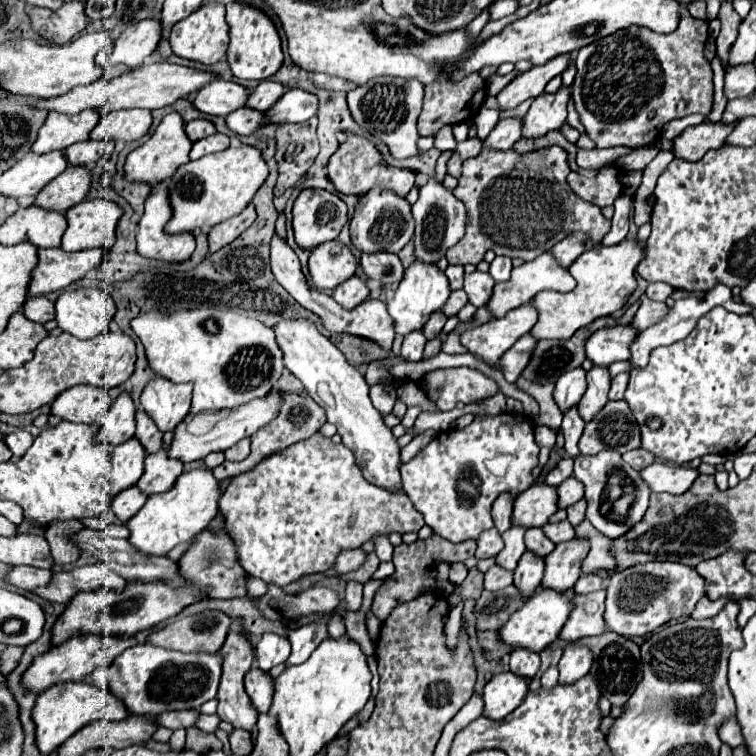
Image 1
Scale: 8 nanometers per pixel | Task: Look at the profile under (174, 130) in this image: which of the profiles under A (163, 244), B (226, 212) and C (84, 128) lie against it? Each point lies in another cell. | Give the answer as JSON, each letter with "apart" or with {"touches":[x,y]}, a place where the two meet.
{"A":{"touches":[159,181]},"B":{"touches":[177,169]},"C":"apart"}

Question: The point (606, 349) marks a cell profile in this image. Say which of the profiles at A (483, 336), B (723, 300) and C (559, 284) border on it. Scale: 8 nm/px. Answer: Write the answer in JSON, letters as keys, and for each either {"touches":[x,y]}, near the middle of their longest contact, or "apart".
{"A":"apart","B":{"touches":[632,344]},"C":"apart"}

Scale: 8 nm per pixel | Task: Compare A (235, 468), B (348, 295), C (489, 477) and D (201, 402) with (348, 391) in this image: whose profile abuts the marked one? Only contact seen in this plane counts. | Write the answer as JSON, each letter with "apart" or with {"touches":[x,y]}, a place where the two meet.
{"A":{"touches":[318,405]},"B":"apart","C":{"touches":[400,476]},"D":{"touches":[278,346]}}

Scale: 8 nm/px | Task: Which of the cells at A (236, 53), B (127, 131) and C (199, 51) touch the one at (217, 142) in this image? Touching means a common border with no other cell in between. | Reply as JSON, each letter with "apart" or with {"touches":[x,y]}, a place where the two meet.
{"A":"apart","B":"apart","C":"apart"}

